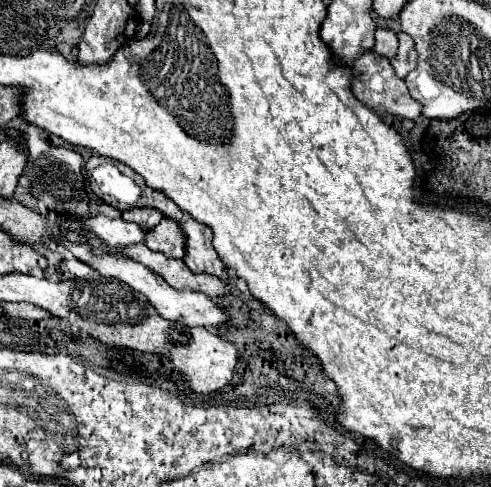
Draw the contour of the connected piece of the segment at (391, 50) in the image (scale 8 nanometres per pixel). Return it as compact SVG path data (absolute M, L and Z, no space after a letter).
M378 28L376 30L376 46L374 46L374 52L380 54L380 56L386 56L386 58L392 58L396 56L398 52L398 36L396 32L388 30L388 28Z

